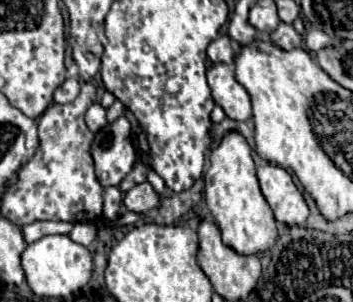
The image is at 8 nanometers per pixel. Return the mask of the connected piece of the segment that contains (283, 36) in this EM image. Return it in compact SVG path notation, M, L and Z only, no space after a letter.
M281 23L269 37L271 37L271 43L277 45L279 49L283 49L283 51L291 51L291 49L299 47L301 41L303 41L301 35L287 23Z

